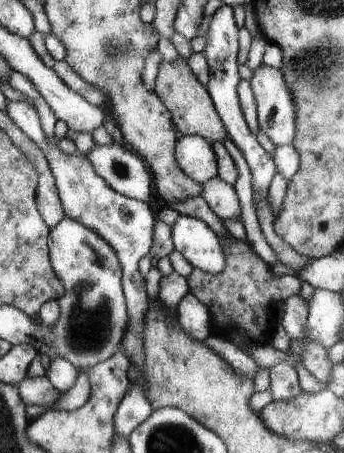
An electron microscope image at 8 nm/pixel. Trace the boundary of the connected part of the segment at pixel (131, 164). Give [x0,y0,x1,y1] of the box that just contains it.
[85,145,156,203]

